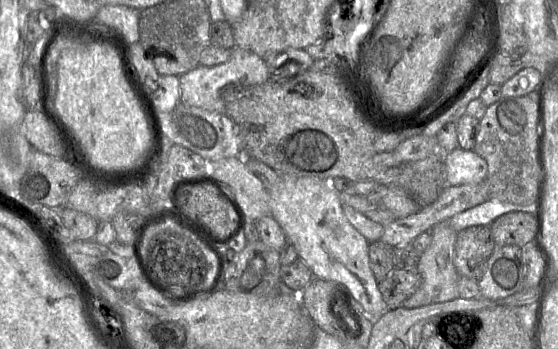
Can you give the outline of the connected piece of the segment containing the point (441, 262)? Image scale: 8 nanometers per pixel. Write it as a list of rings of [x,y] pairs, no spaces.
[[[440,222],[431,229],[430,245],[421,253],[418,272],[422,283],[420,288],[403,302],[402,307],[413,309],[435,303],[443,303],[459,298],[459,274],[454,264],[457,232],[447,222]]]

